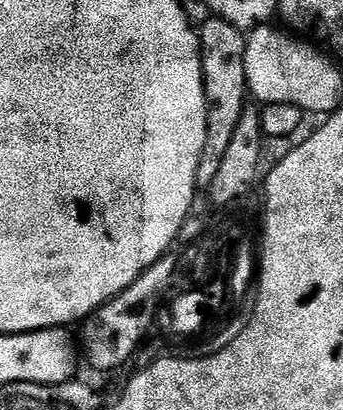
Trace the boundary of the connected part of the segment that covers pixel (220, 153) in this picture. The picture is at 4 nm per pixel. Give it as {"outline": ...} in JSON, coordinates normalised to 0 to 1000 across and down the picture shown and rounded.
{"outline":[[[633,41],[586,59],[577,76],[603,276],[601,351],[577,405],[577,451],[589,461],[606,461],[618,451],[618,432],[630,432],[641,393],[653,385],[653,363],[665,363],[665,344],[676,344],[676,324],[688,320],[688,305],[700,300],[700,285],[723,259],[723,215],[711,178],[717,100],[720,88],[703,71]]]}

